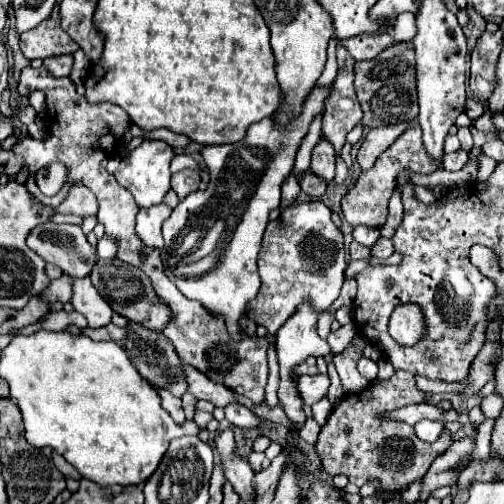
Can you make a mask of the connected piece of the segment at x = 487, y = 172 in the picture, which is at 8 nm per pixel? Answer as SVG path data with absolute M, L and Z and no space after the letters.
M481 155L479 158L479 170L477 179L480 181L486 181L488 177L493 173L497 162L490 157Z

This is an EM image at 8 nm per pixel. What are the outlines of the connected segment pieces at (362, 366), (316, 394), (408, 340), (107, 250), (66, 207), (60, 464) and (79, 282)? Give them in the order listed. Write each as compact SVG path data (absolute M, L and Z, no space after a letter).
M362 357L362 359L358 361L358 373L360 373L362 377L366 377L368 381L374 381L376 375L378 375L378 365L376 365L372 359Z
M302 375L296 379L296 389L298 389L298 397L302 399L304 405L312 405L314 401L318 401L322 395L326 395L330 385L328 375Z
M414 303L398 305L390 315L388 331L396 343L404 347L416 345L420 339L426 337L426 321L422 309Z
M102 237L100 241L98 241L98 257L104 257L104 259L110 259L110 257L114 257L118 250L118 243L114 241L111 237Z
M72 185L68 197L54 209L54 213L70 213L82 219L96 215L96 211L98 211L98 203L94 193L82 185Z
M54 453L54 465L58 467L58 471L60 471L64 477L70 477L70 479L76 479L76 481L82 479L82 475L80 475L70 463L66 463L66 459L62 459L62 455L58 455L58 453Z
M90 277L72 279L70 303L78 313L82 313L88 319L88 327L104 327L112 319L112 307L100 297Z

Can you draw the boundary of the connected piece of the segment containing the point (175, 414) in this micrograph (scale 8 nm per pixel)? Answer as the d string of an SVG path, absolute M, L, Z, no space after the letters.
M158 389L158 395L160 395L160 399L162 399L162 407L166 409L166 411L170 411L170 415L176 423L184 423L186 421L186 417L184 411L182 409L182 401L178 399L178 397L174 397L170 391L166 391L166 389Z

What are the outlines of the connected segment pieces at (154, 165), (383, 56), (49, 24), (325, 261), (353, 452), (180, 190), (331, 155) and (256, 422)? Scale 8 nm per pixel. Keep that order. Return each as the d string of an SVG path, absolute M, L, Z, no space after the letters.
M156 139L144 141L136 149L132 149L132 153L120 163L114 177L122 187L126 187L134 195L138 207L152 207L162 203L166 191L170 189L170 161L174 157L176 153L168 143L156 141Z
M394 43L378 53L370 61L358 61L354 65L354 87L358 101L362 105L364 117L362 125L366 129L388 127L398 123L414 123L418 117L418 95L416 95L416 75L414 75L414 47L412 43Z
M56 5L46 21L20 35L20 49L26 59L46 59L54 55L74 53L78 45L60 27L60 11Z
M310 199L294 203L276 221L270 221L258 255L258 271L262 287L250 303L250 319L264 325L270 335L276 335L302 299L310 299L318 313L326 311L340 295L346 271L344 235L332 223L330 209L322 201Z
M396 371L386 381L374 381L364 391L360 391L360 395L344 395L332 409L314 445L322 461L322 469L332 477L344 473L358 487L376 481L386 493L400 493L414 481L420 481L426 475L430 463L454 443L454 435L444 429L438 441L426 443L416 437L412 425L404 421L382 419L382 415L390 413L390 409L396 411L424 401L426 393L416 387L416 379L410 371Z
M182 169L172 175L172 189L178 193L180 199L184 199L188 193L196 191L200 185L200 171L198 169Z
M320 139L312 151L310 171L330 183L334 179L334 161L336 161L334 147L330 147L330 143L326 139Z
M228 403L228 405L224 407L224 411L226 411L226 419L228 419L232 425L242 427L242 429L252 429L252 427L256 427L256 429L260 429L260 431L264 433L264 425L260 423L260 419L254 417L254 413L252 413L250 409L246 409L244 405L240 405L240 403Z

